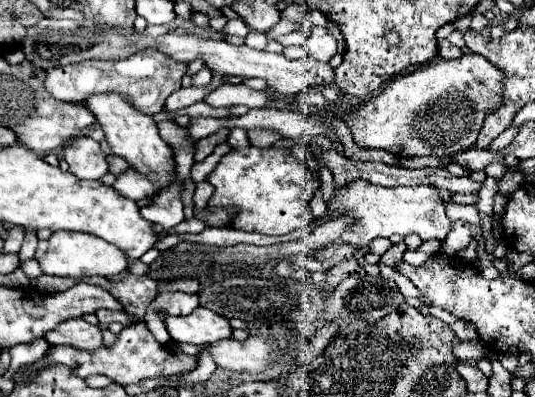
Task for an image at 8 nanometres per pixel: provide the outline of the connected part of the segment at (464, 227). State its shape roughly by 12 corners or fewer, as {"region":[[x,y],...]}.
{"region":[[454,221],[442,249],[456,255],[474,239],[468,221]]}

